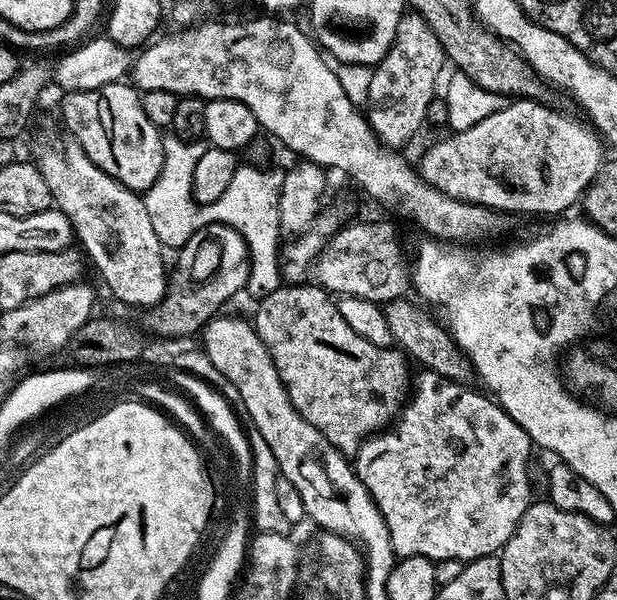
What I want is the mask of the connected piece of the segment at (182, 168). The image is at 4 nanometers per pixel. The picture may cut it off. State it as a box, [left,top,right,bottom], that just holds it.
[142,135,284,299]

